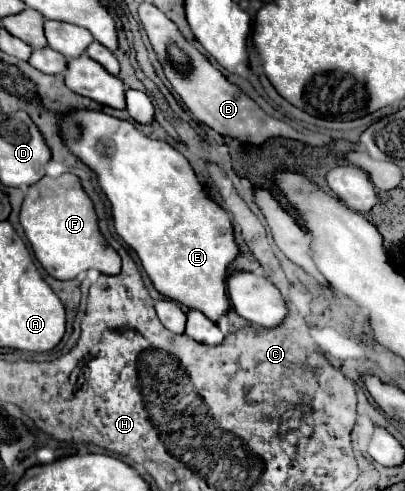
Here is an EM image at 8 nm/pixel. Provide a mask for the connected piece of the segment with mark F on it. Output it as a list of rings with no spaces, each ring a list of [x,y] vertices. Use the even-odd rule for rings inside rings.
[[[63,174],[59,178],[45,176],[33,184],[27,190],[21,206],[21,226],[39,264],[57,280],[73,280],[79,272],[89,268],[95,268],[103,274],[121,272],[121,258],[111,246],[105,244],[97,226],[93,202],[83,192],[75,174]]]

